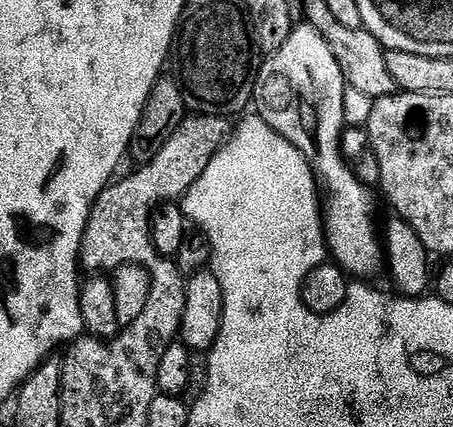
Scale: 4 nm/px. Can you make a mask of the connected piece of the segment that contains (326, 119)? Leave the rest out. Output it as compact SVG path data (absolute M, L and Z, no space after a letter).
M306 22L296 23L283 43L268 56L271 57L253 76L254 111L274 132L297 146L311 163L311 171L325 197L321 204L321 219L325 245L331 251L330 259L352 277L371 276L381 268L377 226L375 228L371 222L371 196L347 169L337 139L345 128L343 98L348 88L341 66L337 66L329 42Z

